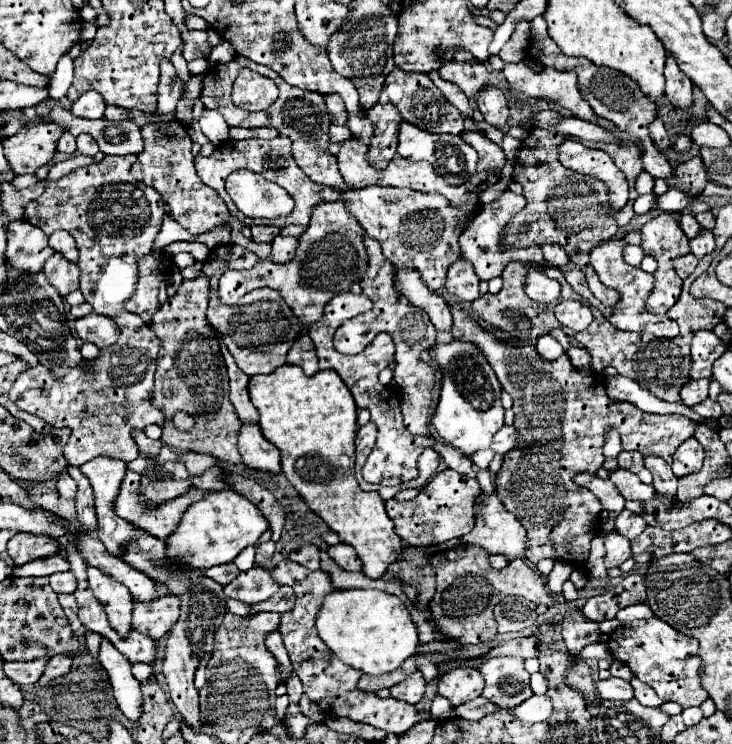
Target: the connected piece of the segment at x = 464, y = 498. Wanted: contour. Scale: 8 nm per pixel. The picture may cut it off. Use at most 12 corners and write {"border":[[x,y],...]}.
{"border":[[445,469],[413,501],[385,501],[397,535],[431,547],[467,535],[477,479]]}

